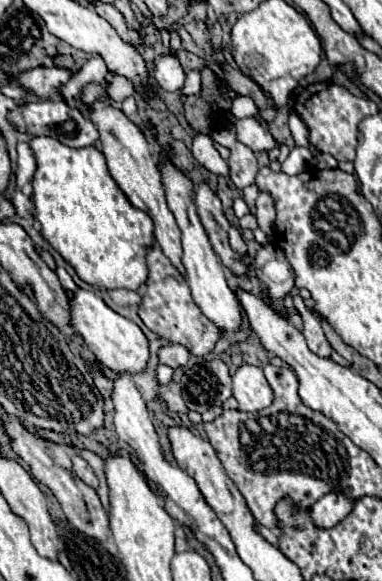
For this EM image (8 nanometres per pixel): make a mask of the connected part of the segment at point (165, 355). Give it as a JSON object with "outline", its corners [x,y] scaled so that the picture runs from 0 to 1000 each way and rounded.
{"outline":[[[432,594],[416,601],[416,625],[442,628],[442,632],[474,632],[495,618],[495,604],[479,594]]]}

